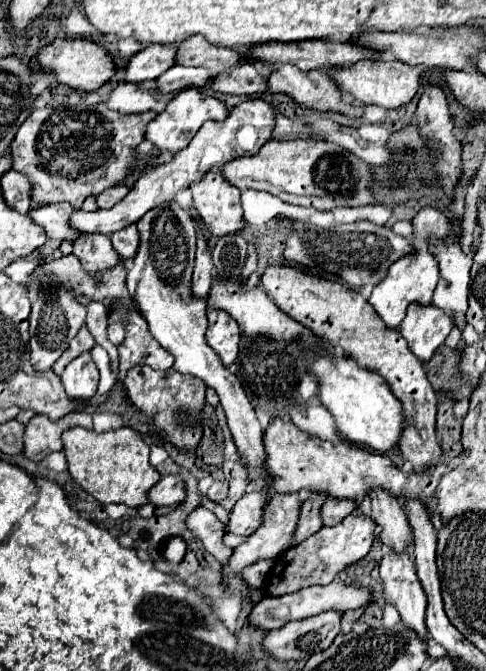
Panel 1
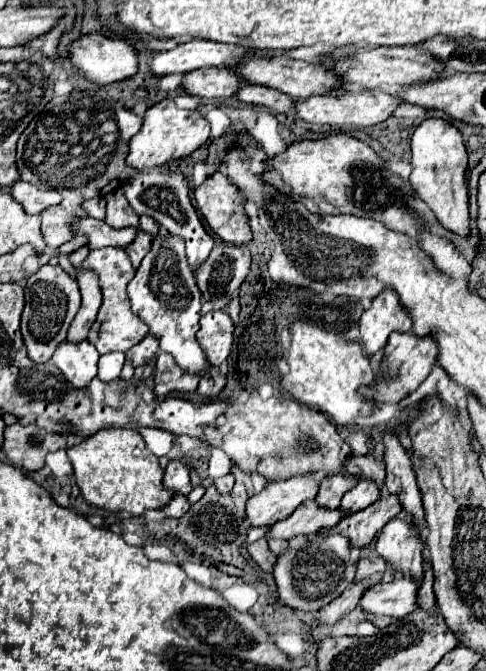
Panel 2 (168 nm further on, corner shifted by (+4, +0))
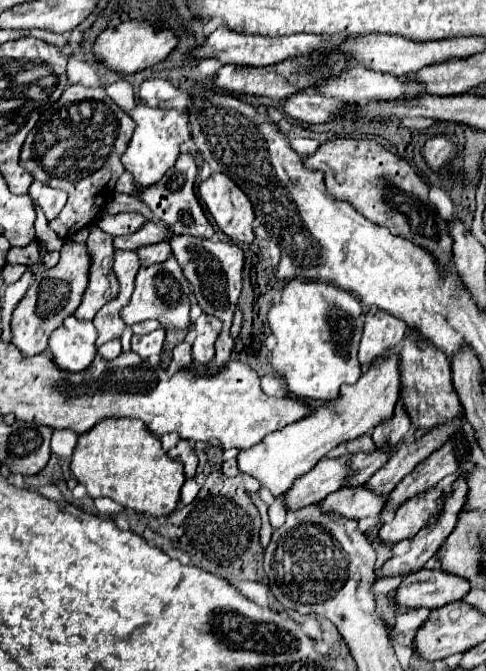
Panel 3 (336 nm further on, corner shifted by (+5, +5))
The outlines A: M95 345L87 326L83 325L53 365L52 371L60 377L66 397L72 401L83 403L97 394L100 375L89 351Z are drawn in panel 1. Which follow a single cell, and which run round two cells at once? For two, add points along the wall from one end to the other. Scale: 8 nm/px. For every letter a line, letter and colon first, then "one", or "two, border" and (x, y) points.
A: two, border (88, 351), (74, 357), (63, 368), (60, 376)

